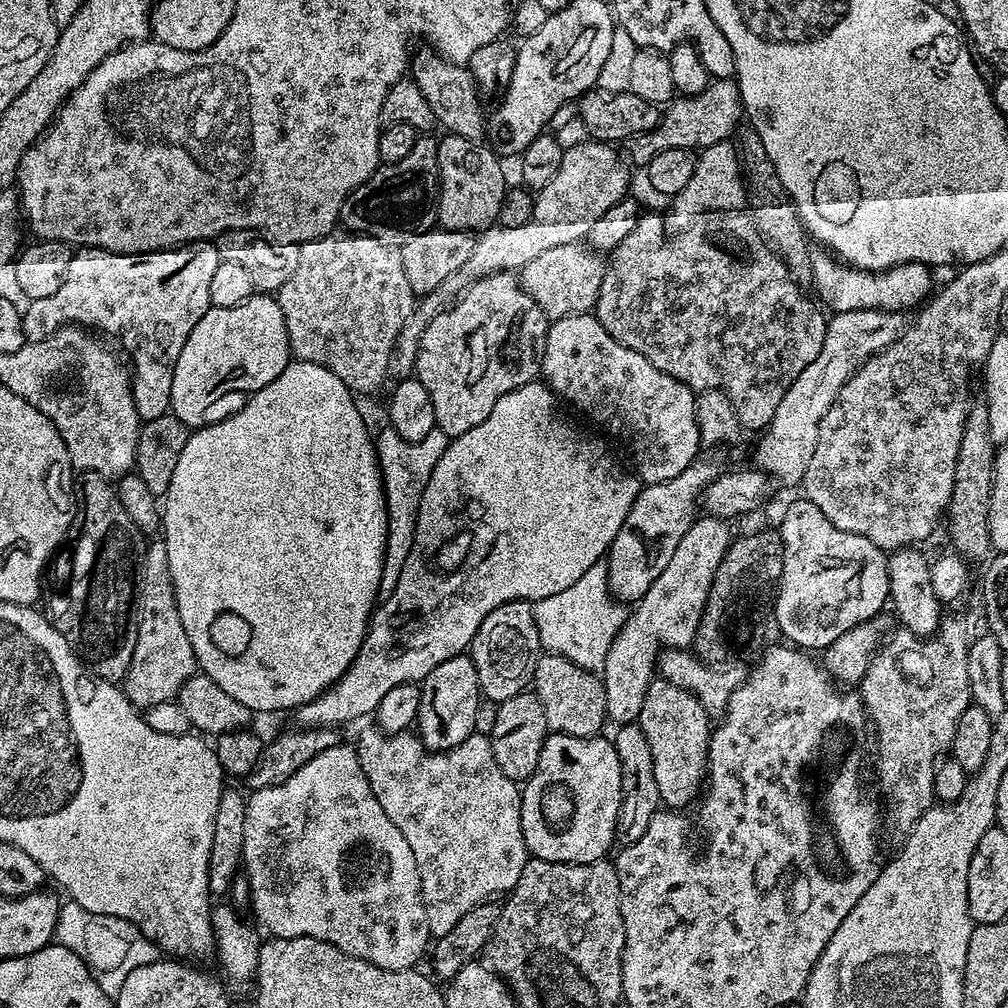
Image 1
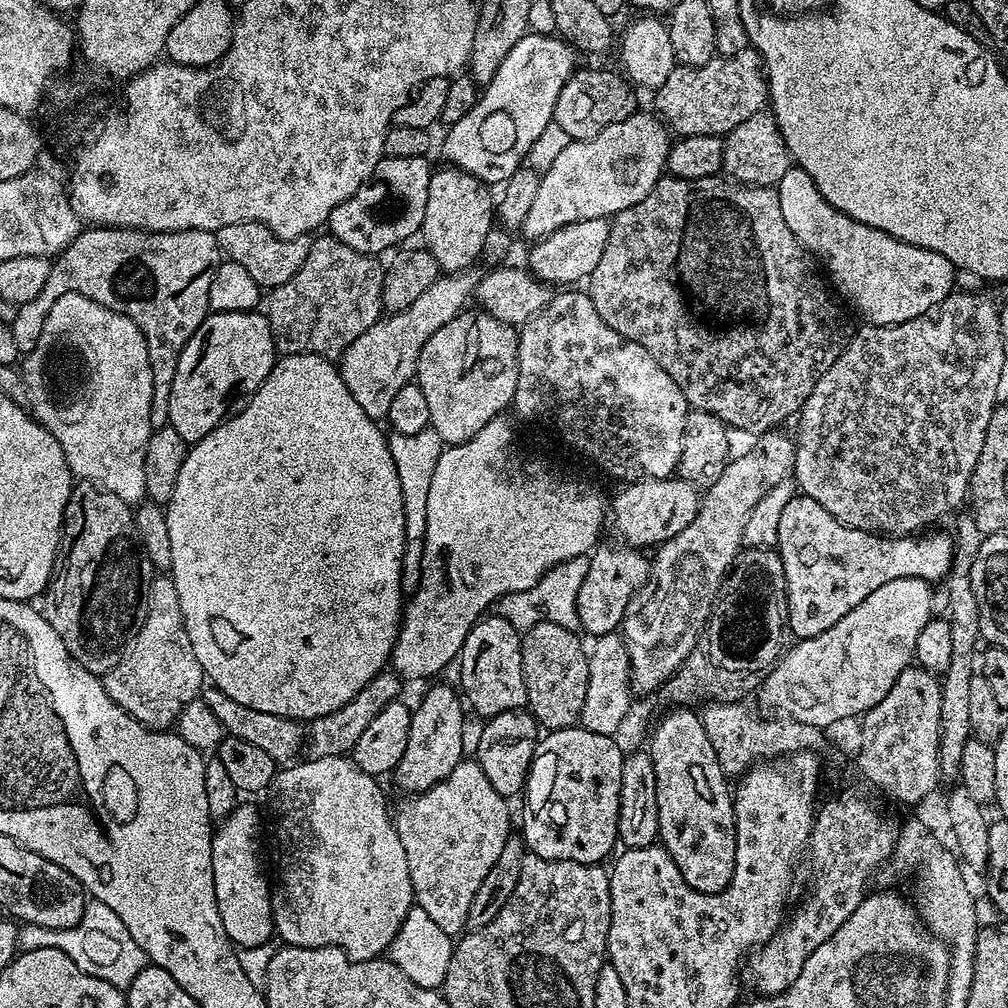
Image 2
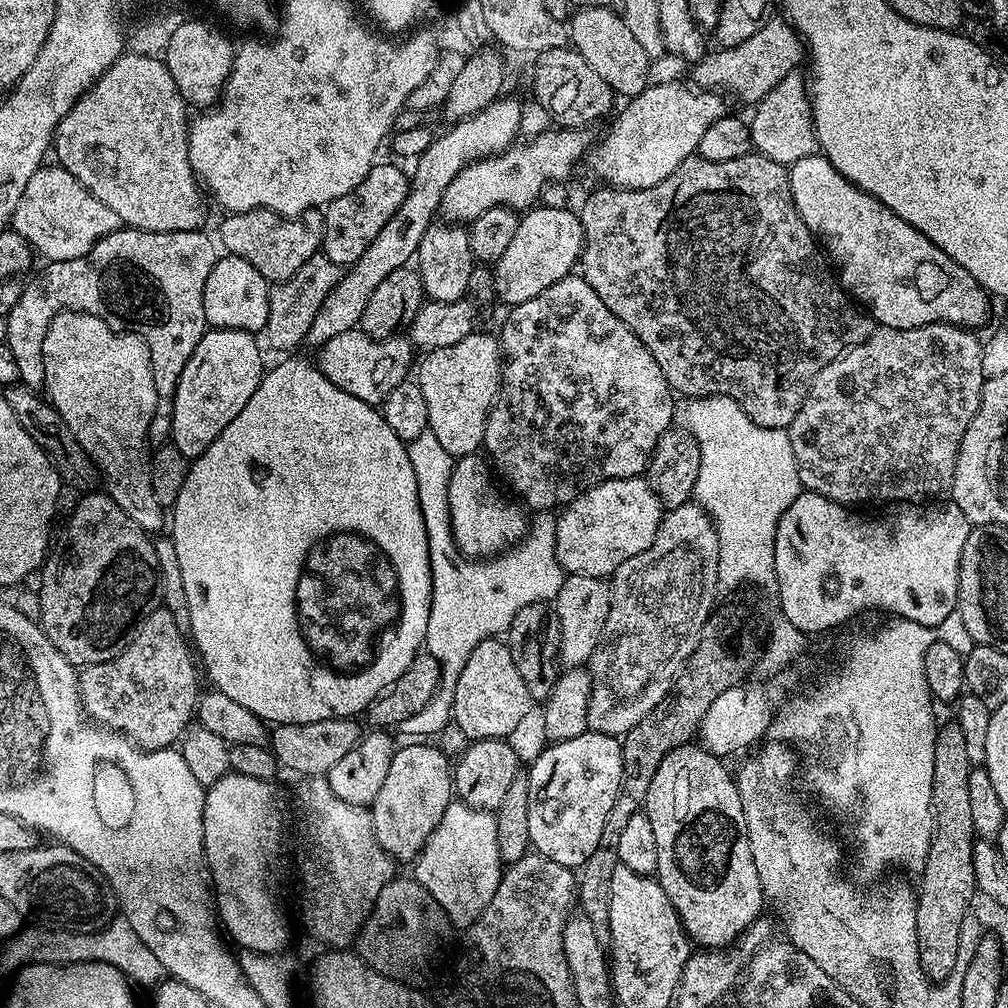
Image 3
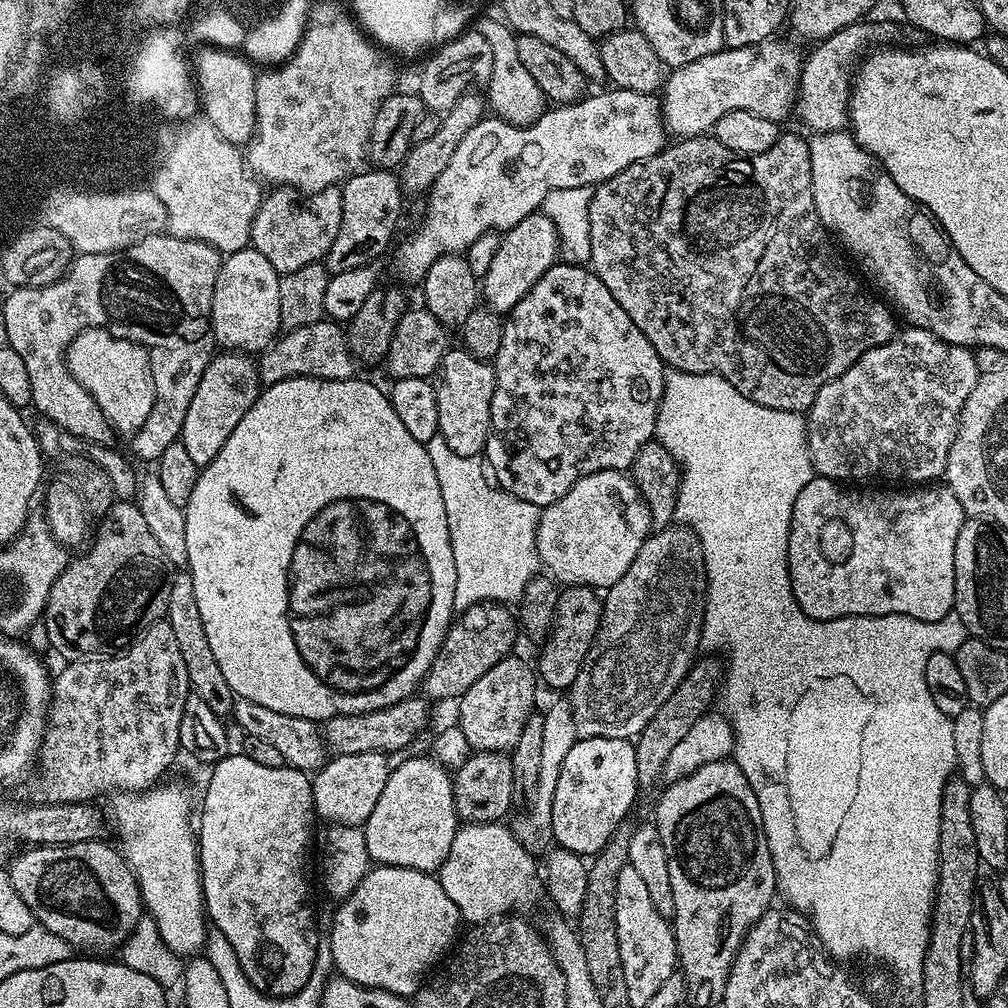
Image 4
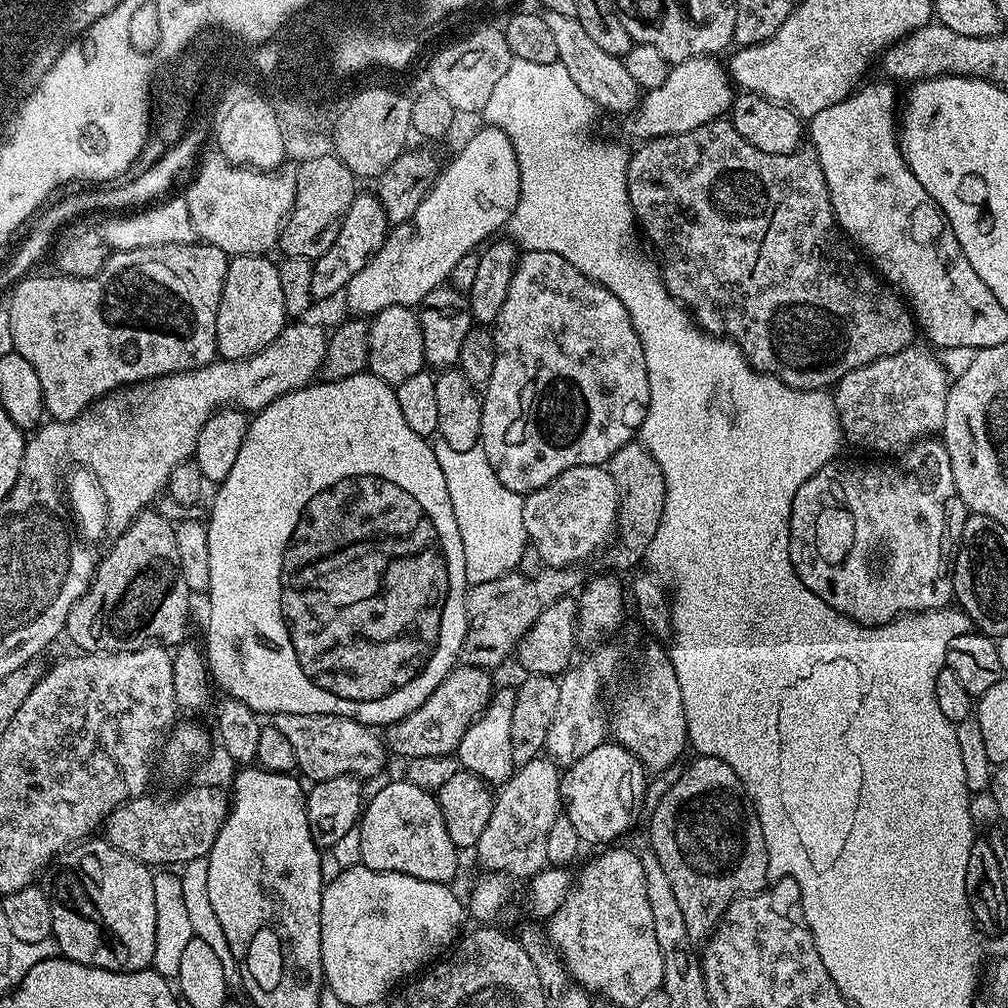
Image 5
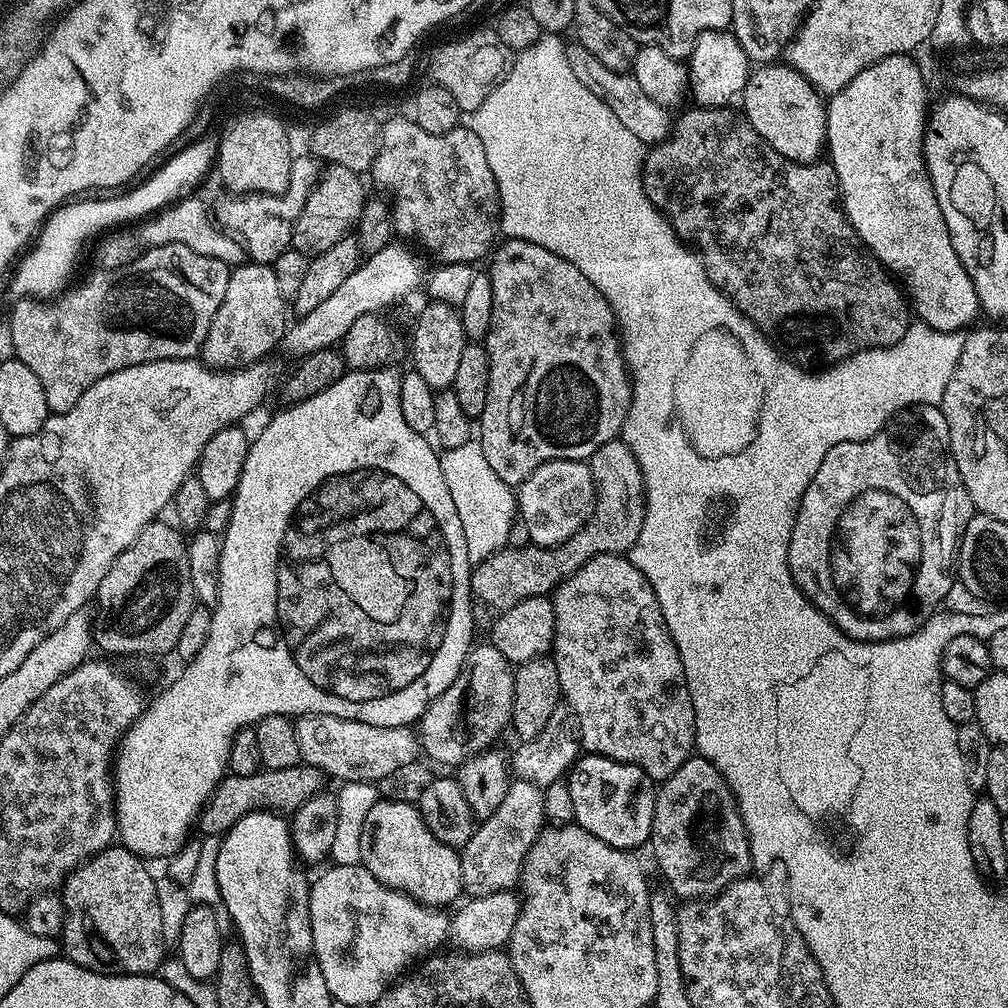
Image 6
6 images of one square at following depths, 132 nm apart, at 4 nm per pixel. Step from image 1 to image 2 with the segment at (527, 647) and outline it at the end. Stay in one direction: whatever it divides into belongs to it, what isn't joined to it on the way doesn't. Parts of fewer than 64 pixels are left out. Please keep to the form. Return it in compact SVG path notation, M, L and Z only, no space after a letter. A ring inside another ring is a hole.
M488 614L477 620L470 634L466 634L466 642L458 657L459 687L471 711L491 718L503 712L523 709L527 705L528 691L522 674L521 639L521 629L495 614Z

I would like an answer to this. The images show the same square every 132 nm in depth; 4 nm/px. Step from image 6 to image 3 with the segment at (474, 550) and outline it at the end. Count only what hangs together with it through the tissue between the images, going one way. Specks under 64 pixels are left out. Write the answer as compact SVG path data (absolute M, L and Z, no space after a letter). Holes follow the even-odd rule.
M429 431L418 434L418 438L410 441L408 453L418 482L420 509L426 522L428 553L432 562L432 606L423 651L435 657L440 664L440 686L434 698L426 702L418 714L410 714L410 718L403 720L398 728L408 738L436 738L453 719L452 703L456 697L458 678L474 646L507 633L514 622L514 614L518 614L522 606L555 601L562 590L566 573L556 557L557 517L548 510L537 511L536 520L534 516L524 539L503 554L488 559L465 556L452 539L449 519L448 483L452 477L454 457L442 450L442 442L438 442L438 438Z

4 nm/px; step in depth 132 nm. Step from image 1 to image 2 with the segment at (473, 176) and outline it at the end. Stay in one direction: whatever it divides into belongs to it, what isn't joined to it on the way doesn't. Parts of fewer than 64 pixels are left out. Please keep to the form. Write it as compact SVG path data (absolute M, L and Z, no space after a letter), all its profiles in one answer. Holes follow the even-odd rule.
M455 166L437 167L430 178L430 194L426 198L426 218L422 229L423 247L438 262L441 273L466 272L473 267L475 260L481 259L482 242L486 242L486 234L494 227L494 196L491 196L489 185L474 174Z

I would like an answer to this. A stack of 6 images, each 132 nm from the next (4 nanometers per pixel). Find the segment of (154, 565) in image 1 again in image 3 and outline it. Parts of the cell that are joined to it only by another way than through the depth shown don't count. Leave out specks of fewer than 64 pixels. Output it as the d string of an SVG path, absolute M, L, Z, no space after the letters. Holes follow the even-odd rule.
M161 606L140 622L136 637L122 655L79 669L80 701L89 717L105 728L136 728L134 742L145 752L170 748L194 720L194 709L202 692L196 681L196 668L198 672L185 629L174 622L169 608Z

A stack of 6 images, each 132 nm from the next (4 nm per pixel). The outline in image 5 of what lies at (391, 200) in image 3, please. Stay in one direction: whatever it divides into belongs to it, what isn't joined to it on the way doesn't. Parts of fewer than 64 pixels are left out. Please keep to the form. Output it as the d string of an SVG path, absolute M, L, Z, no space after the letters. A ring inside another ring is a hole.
M361 191L350 202L350 210L346 210L346 218L342 222L342 230L338 230L338 238L334 238L334 246L326 250L314 261L312 273L310 274L310 290L313 301L328 300L331 296L339 297L344 289L348 287L350 278L382 250L382 242L388 237L390 225L382 202L371 191Z

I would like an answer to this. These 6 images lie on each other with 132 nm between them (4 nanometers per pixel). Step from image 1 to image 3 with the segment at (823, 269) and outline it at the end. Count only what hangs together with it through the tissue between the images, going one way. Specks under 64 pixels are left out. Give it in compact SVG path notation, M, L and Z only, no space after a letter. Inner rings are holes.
M817 154L802 158L791 165L789 176L792 197L802 222L806 222L826 249L831 263L838 269L840 283L867 309L877 325L917 328L927 324L957 324L959 328L976 330L979 324L987 322L990 293L974 279L970 270L958 266L950 254L943 252L926 234L900 218L878 198L848 181L827 156Z

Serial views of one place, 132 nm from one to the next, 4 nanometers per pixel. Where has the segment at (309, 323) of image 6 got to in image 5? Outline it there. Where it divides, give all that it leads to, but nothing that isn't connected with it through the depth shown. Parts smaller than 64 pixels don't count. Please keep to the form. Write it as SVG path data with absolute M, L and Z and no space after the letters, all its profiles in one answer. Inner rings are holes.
M483 127L461 146L460 153L449 164L443 165L418 210L414 210L406 222L395 225L382 242L382 250L378 250L378 254L374 254L374 258L370 258L370 262L354 274L354 278L350 278L348 287L342 293L343 299L348 299L348 308L352 311L349 313L371 318L386 306L419 306L430 290L441 287L451 277L454 265L461 258L466 258L468 252L476 252L485 241L499 233L496 232L499 228L507 225L520 193L518 162L508 135L500 128Z

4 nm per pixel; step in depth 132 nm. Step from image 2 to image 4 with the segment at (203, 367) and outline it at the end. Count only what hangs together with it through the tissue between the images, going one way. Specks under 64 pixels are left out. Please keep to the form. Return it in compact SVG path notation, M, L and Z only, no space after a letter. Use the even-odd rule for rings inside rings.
M231 350L213 355L202 374L202 382L198 382L198 390L194 390L194 398L190 398L190 410L186 410L186 422L182 422L180 431L179 443L186 446L196 465L209 464L218 450L226 446L226 438L234 434L234 426L242 422L242 414L254 406L261 391L260 370L251 355Z

